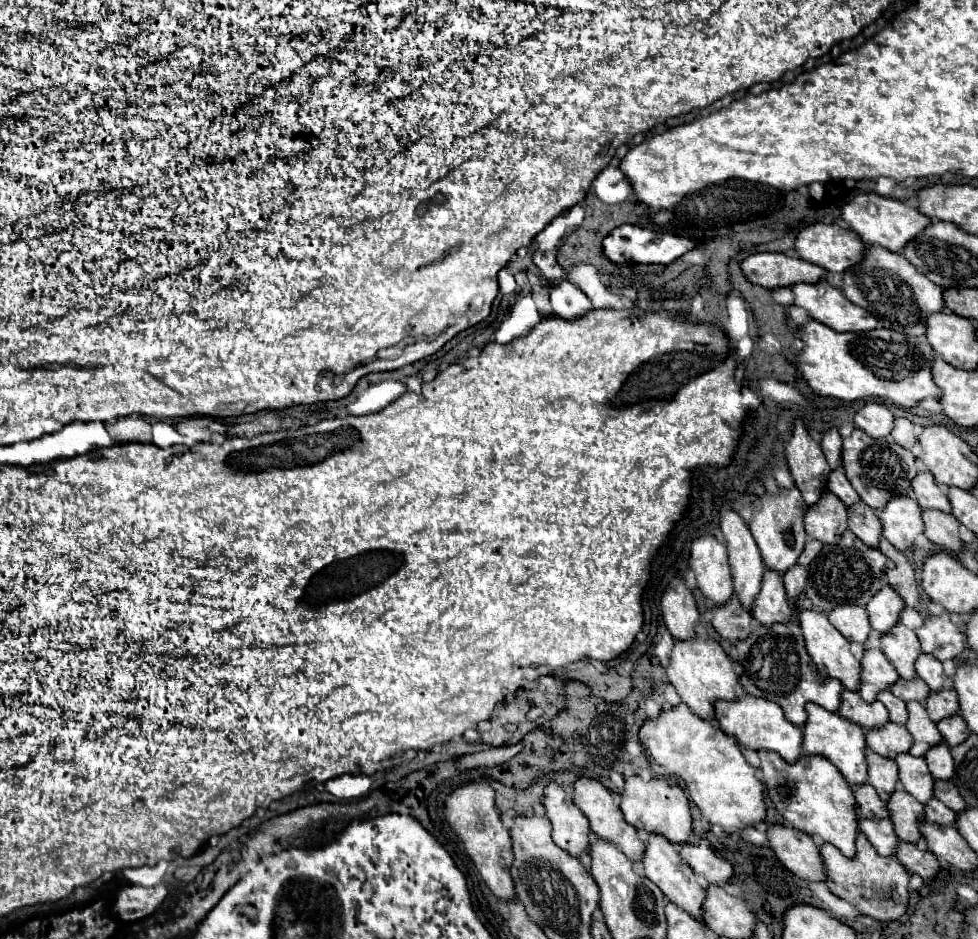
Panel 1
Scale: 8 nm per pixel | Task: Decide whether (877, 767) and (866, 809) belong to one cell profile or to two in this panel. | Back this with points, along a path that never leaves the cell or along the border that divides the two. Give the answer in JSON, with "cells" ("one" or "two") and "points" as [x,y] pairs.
{"cells":"two","points":[[867,783],[871,784],[876,789],[878,796],[884,802],[887,802]]}

